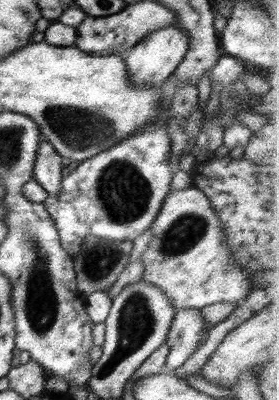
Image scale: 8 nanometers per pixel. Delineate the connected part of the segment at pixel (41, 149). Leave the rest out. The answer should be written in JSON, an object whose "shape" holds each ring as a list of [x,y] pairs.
{"shape":[[[40,137],[32,176],[52,196],[60,195],[62,189],[62,160],[63,156],[44,137]]]}

